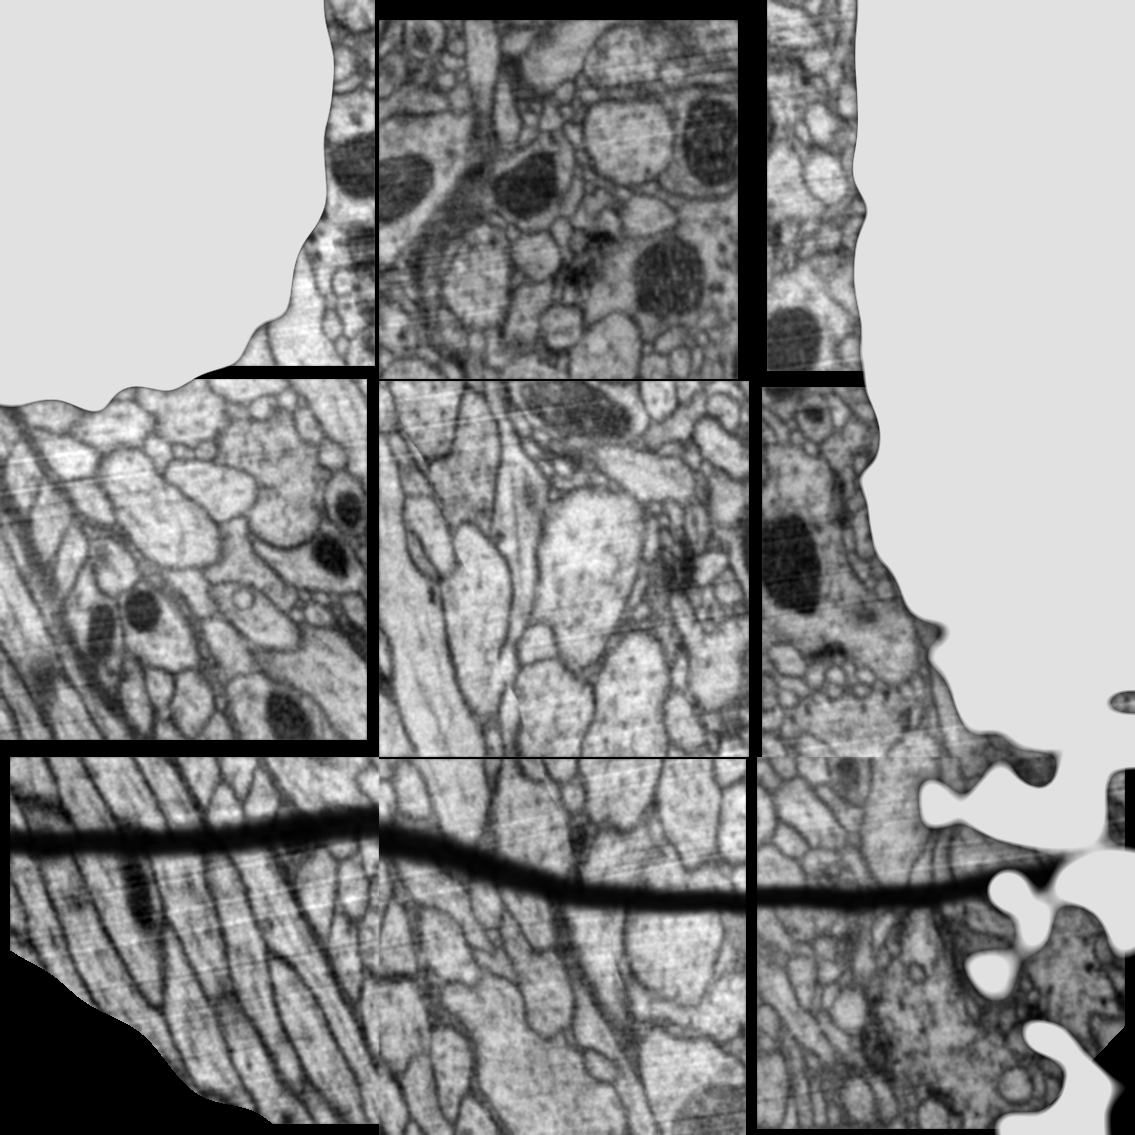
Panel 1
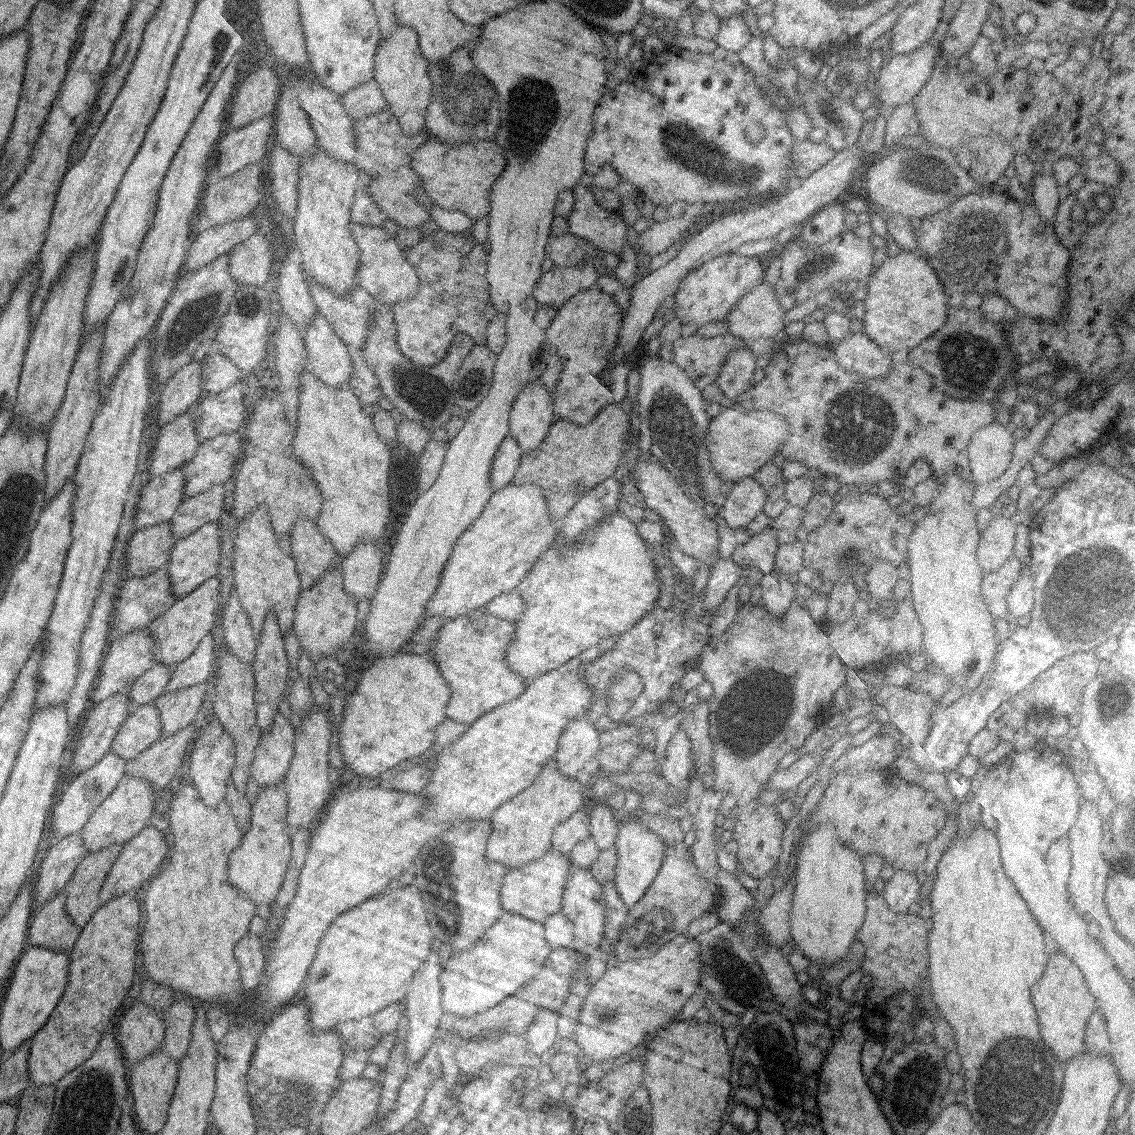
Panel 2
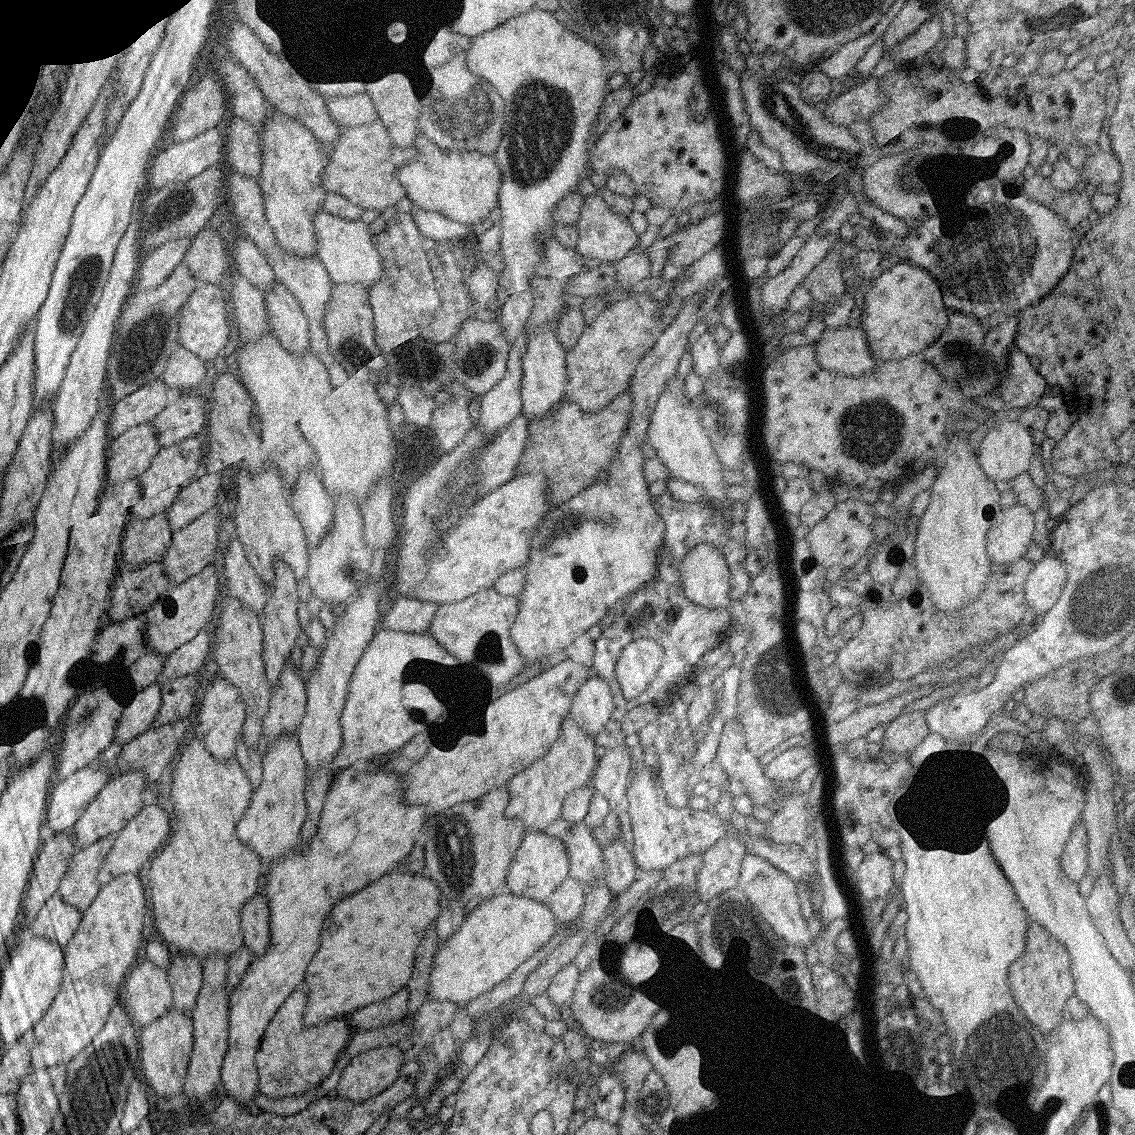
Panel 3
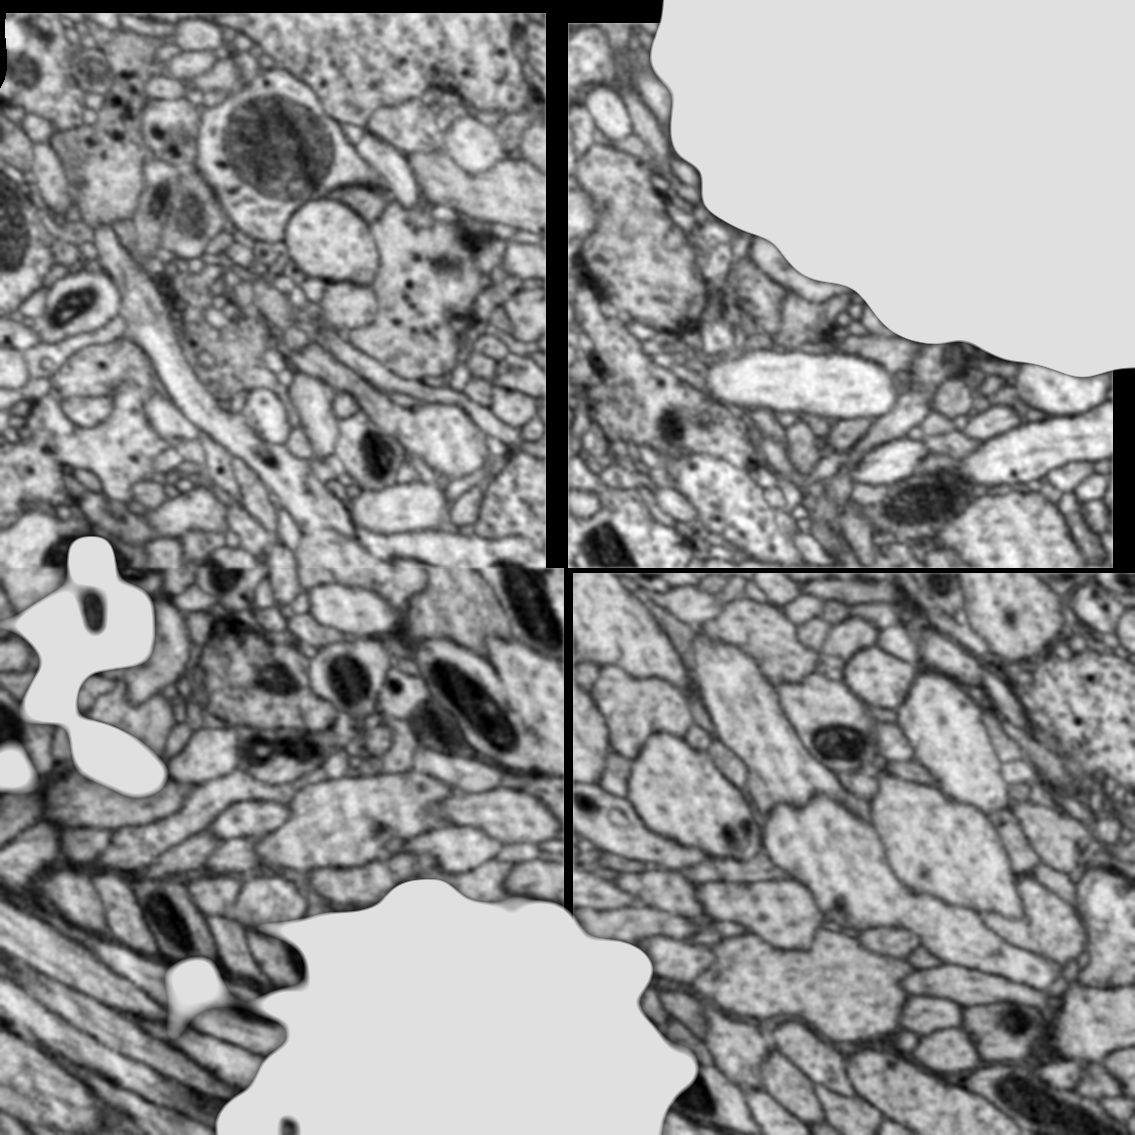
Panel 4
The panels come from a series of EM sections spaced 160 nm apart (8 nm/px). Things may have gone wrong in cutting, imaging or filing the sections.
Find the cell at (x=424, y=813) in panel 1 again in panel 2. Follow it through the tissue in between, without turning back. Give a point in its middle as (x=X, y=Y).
(x=362, y=568)

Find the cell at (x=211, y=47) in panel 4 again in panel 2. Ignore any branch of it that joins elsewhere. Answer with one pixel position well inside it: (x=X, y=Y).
(x=1104, y=170)

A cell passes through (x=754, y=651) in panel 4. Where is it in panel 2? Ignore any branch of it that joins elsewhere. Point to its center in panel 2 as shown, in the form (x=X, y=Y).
(x=521, y=829)

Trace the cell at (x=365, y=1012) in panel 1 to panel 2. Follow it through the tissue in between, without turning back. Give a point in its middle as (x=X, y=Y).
(x=80, y=800)

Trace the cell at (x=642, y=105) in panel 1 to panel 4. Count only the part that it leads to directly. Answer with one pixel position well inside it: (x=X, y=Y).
(x=327, y=240)

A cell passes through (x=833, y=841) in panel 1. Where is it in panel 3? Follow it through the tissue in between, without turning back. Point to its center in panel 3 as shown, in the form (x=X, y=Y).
(x=586, y=858)

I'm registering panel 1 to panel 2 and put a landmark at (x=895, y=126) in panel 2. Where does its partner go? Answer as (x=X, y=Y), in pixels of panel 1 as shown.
(x=485, y=33)

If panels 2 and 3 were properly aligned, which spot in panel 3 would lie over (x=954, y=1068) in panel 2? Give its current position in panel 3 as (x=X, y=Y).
(x=936, y=1052)

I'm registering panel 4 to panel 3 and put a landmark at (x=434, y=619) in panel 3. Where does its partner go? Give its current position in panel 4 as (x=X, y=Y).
(x=618, y=738)

